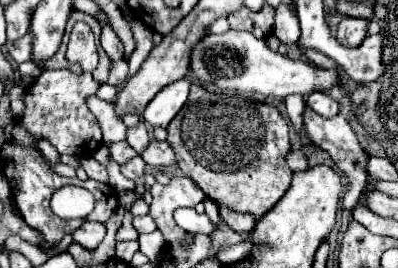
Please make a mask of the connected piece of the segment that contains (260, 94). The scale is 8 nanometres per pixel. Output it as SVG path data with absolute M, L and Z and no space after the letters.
M228 30L224 34L210 34L204 36L202 40L196 42L190 54L190 70L194 76L204 82L204 84L214 84L220 92L236 92L238 96L254 96L254 98L286 98L288 94L310 94L314 90L328 90L338 84L336 72L326 70L320 66L312 66L300 60L290 60L288 56L282 56L278 52L272 52L264 40L258 40L250 32L238 32L238 30Z

